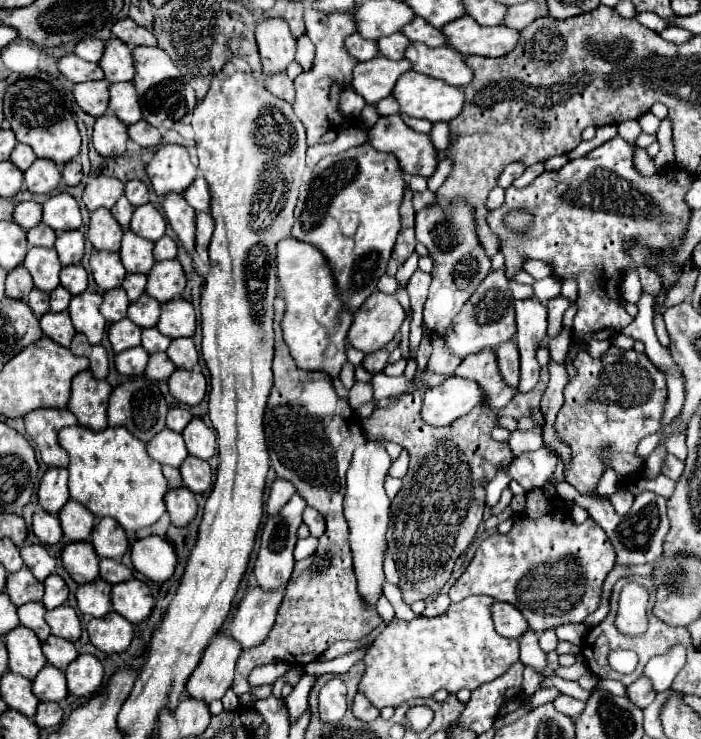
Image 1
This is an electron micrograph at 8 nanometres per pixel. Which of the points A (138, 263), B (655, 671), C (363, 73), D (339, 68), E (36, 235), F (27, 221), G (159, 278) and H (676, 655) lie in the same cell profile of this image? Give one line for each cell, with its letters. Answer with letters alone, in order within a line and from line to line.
A
B H
C
D
E
F
G

